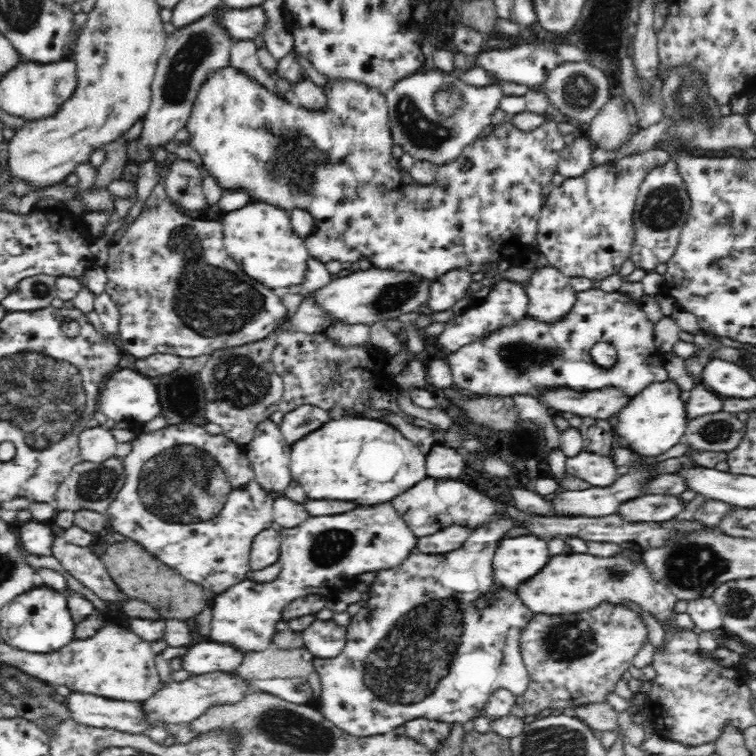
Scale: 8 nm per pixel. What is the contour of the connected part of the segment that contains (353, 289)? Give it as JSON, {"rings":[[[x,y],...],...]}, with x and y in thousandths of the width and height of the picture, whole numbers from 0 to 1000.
{"rings":[[[491,351],[484,357],[474,356],[459,365],[444,366],[439,376],[415,386],[415,394],[439,421],[450,422],[458,429],[489,429],[496,423],[524,422],[563,405],[569,399],[569,384],[575,369],[545,358]]]}

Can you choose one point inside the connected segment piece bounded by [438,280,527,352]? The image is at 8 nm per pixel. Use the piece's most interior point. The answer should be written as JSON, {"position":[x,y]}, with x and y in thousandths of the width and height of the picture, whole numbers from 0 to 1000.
{"position":[671,401]}

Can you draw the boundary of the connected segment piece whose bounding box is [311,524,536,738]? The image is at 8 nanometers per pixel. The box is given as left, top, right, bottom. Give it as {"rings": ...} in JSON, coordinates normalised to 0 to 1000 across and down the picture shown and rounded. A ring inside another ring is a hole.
{"rings":[[[653,693],[648,698],[630,698],[614,717],[611,726],[604,730],[598,730],[591,735],[563,735],[553,731],[549,726],[546,733],[532,746],[529,751],[521,751],[520,755],[500,757],[500,767],[492,775],[488,783],[488,794],[480,799],[478,807],[466,815],[459,831],[459,844],[456,856],[447,868],[439,870],[421,870],[415,869],[411,877],[415,886],[423,896],[426,915],[421,925],[415,926],[413,931],[426,947],[437,954],[444,963],[471,974],[474,976],[507,972],[520,968],[520,964],[534,955],[548,952],[548,950],[566,948],[571,951],[582,950],[601,955],[616,955],[640,944],[640,934],[649,918],[660,910],[668,910],[683,921],[688,921],[697,911],[700,906],[698,885],[694,880],[693,866],[690,866],[690,836],[700,829],[701,823],[706,820],[708,810],[701,807],[688,790],[664,783],[661,786],[661,796],[651,804],[643,807],[630,807],[624,804],[623,796],[638,786],[649,774],[649,746],[653,735],[653,728],[659,725],[656,720],[661,717],[661,709],[667,701],[672,701],[675,696],[664,696],[664,693]]]}

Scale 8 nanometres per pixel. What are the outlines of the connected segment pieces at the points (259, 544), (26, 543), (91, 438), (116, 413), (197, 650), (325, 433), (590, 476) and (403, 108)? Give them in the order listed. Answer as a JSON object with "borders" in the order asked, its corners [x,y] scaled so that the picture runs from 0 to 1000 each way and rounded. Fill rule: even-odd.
{"borders":[[[[360,697],[345,701],[335,712],[329,734],[332,755],[347,751],[369,742],[372,733],[370,704]]],[[[34,690],[24,701],[24,722],[32,728],[30,733],[45,735],[69,735],[66,731],[69,704],[61,693],[53,690]]],[[[140,563],[116,566],[104,578],[106,607],[132,611],[151,603],[156,582]]],[[[159,488],[140,503],[131,541],[151,558],[197,558],[212,550],[205,511],[188,492]]],[[[274,847],[249,854],[237,874],[243,889],[262,894],[280,889],[302,889],[312,881],[319,881],[320,870],[323,868],[308,857]]],[[[476,550],[437,556],[384,587],[384,627],[413,661],[511,664],[565,632],[562,602],[512,557]]],[[[770,598],[759,606],[751,606],[751,624],[780,638],[782,644],[800,646],[817,636],[824,620],[807,603]]],[[[565,95],[548,98],[538,106],[524,111],[509,126],[512,140],[512,165],[521,193],[529,193],[532,201],[542,204],[549,214],[570,214],[579,220],[606,212],[622,190],[638,180],[640,169],[649,164],[651,151],[665,124],[657,111],[628,115],[608,108],[591,95]]]]}

